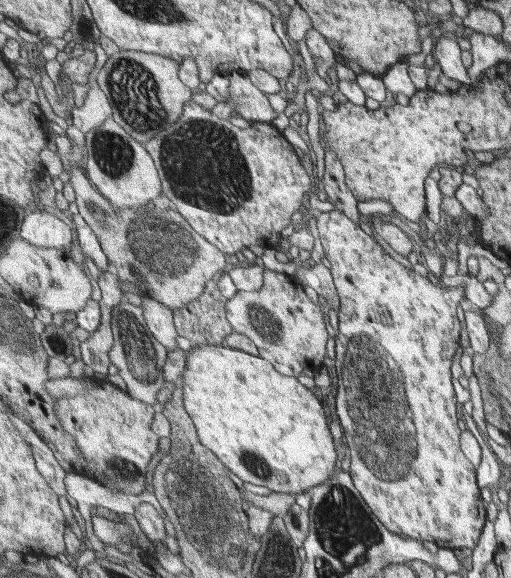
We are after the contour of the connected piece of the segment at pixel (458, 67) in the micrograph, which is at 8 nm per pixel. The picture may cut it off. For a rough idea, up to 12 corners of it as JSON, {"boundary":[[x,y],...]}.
{"boundary":[[443,36],[436,61],[443,73],[462,84],[472,84],[463,63],[459,39]]}

